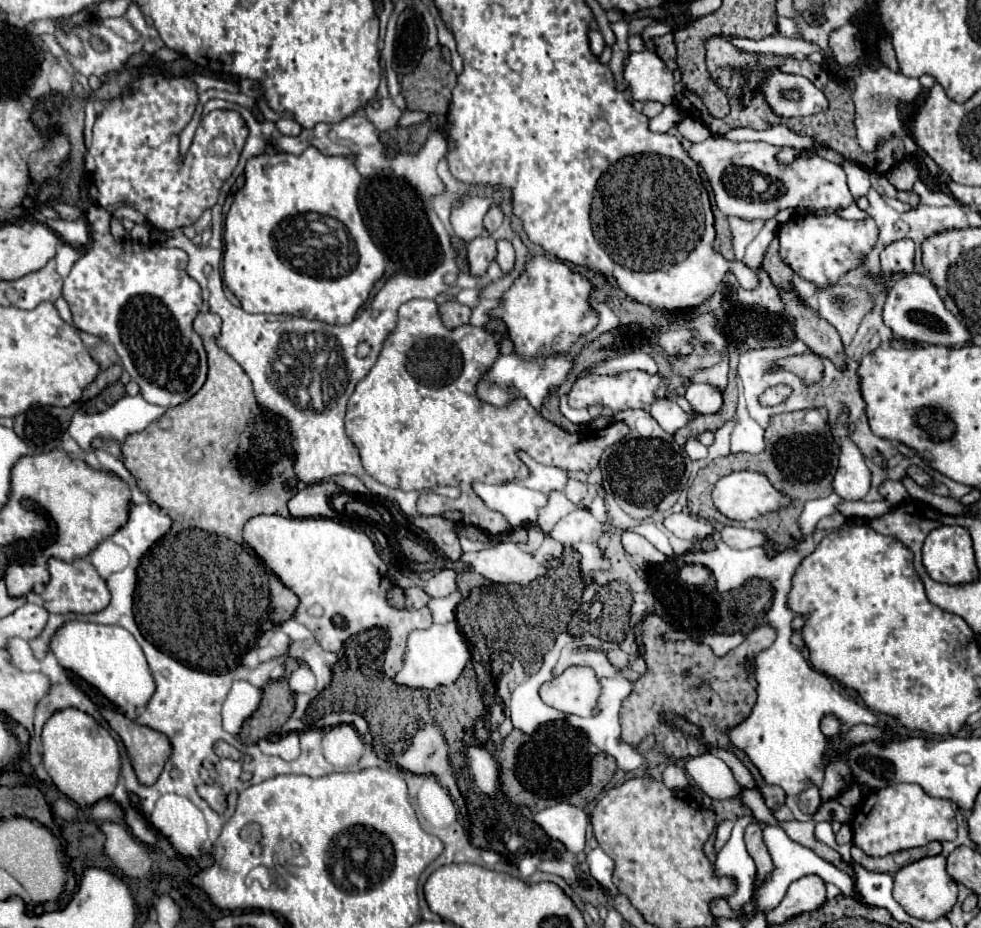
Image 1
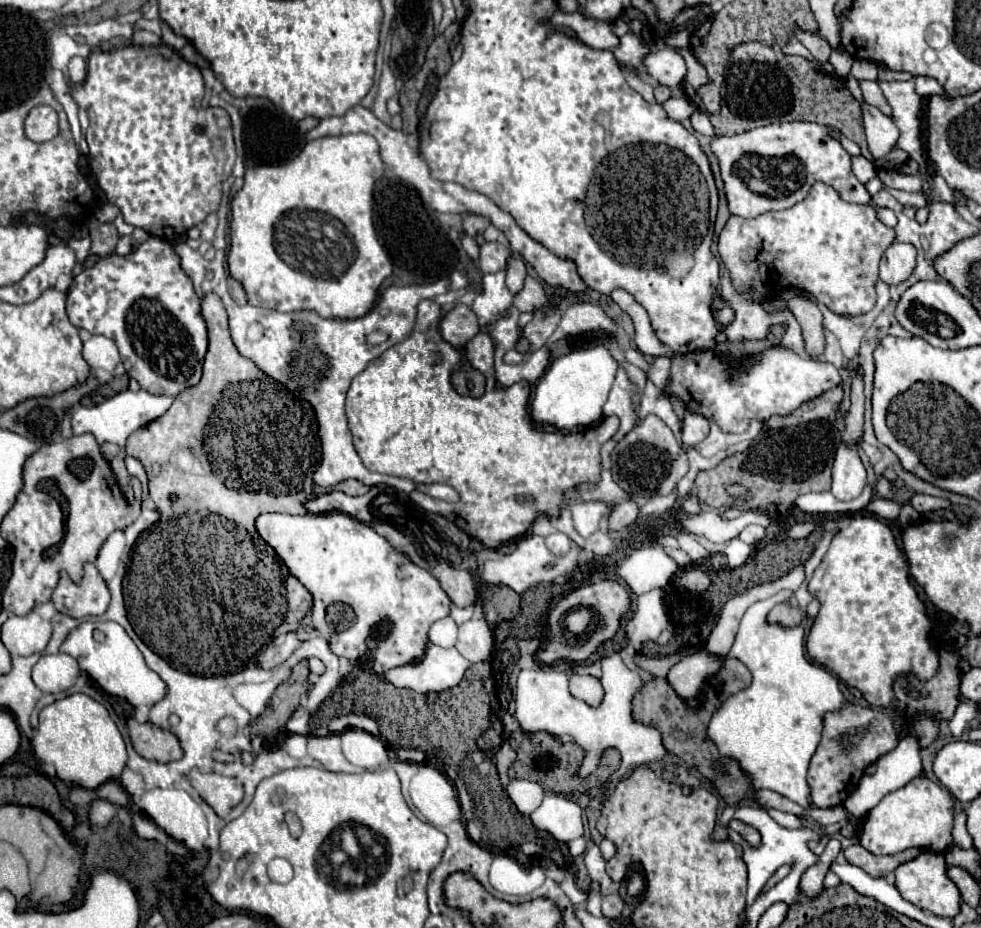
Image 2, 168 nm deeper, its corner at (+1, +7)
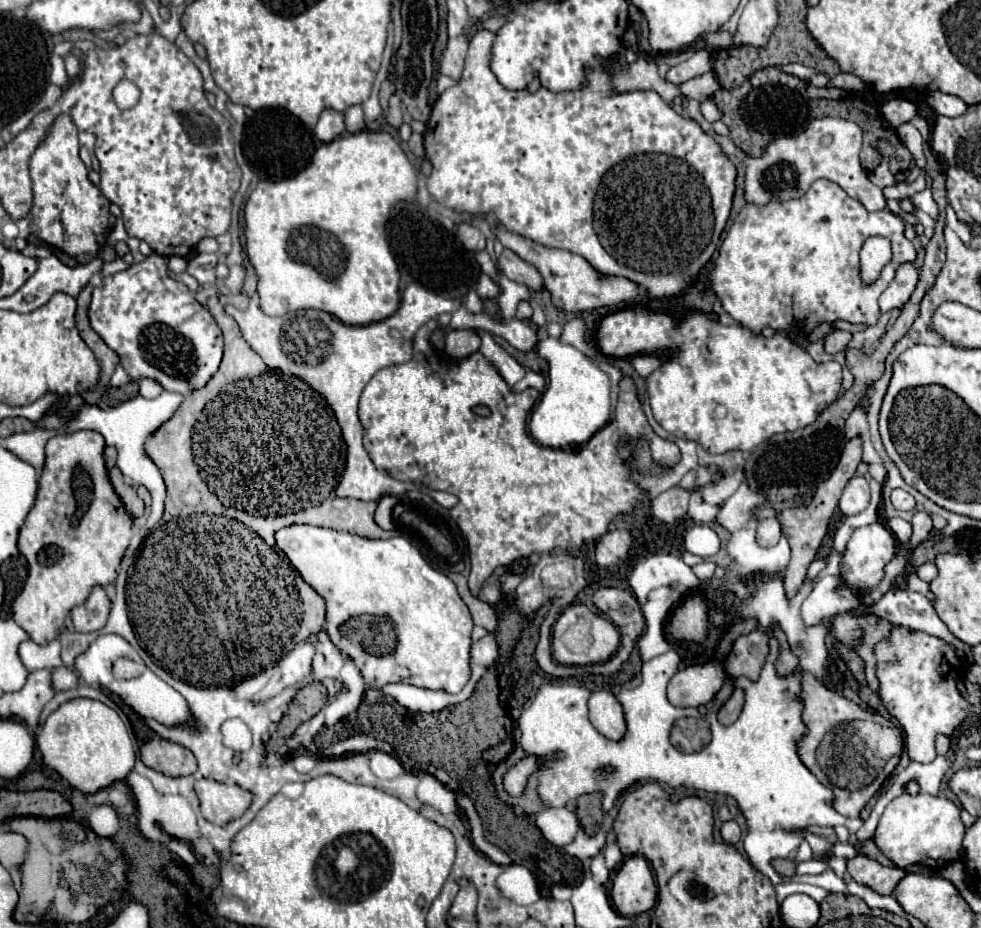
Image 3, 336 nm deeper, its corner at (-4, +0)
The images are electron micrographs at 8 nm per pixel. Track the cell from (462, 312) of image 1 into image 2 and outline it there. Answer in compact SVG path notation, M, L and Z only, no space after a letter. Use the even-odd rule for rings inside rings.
M455 304L455 308L441 320L441 334L453 346L465 346L479 330L475 312L465 304Z

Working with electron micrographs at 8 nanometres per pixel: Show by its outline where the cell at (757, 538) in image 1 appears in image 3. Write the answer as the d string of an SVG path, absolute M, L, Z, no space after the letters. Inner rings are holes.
M770 517L770 519L764 519L758 527L758 545L762 547L772 547L778 543L780 539L780 523L778 523L778 517Z

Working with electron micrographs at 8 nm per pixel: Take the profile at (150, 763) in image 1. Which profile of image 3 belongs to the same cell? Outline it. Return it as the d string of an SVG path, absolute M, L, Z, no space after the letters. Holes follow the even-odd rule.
M154 737L152 741L144 743L140 753L142 753L142 763L146 767L160 771L168 777L192 775L196 769L196 757L186 747L166 741L162 737Z

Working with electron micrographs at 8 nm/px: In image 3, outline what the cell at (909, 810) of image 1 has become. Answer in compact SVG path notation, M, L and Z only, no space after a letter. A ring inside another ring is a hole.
M900 795L886 807L874 841L902 869L910 865L940 869L946 863L960 859L964 831L960 809L952 801L934 795Z

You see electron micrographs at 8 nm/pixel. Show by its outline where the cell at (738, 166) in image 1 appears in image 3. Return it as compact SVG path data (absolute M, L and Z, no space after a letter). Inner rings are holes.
M816 119L804 133L794 137L778 137L766 149L762 157L746 157L746 201L756 205L766 205L768 201L788 201L802 197L810 185L824 177L838 183L852 199L860 201L868 211L886 209L886 199L882 189L876 187L864 167L860 165L860 147L862 147L862 129L844 119Z

